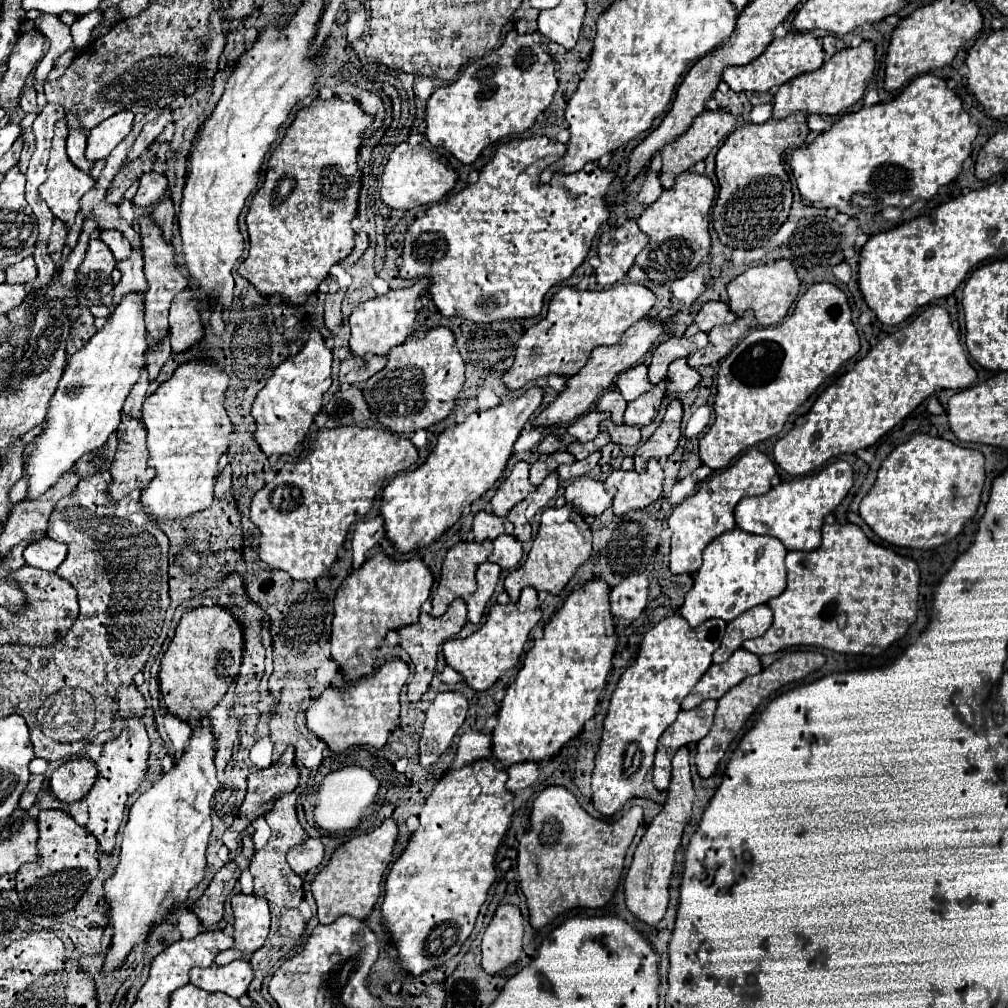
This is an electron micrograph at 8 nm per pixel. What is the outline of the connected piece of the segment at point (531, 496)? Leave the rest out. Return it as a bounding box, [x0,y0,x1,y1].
[526,473,558,519]

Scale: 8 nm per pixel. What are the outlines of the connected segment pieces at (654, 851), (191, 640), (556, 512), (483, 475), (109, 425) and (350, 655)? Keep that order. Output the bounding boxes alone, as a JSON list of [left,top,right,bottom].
[[624,747,694,925],[158,607,244,721],[504,503,592,603],[380,387,544,553],[24,295,146,501],[332,553,432,679]]

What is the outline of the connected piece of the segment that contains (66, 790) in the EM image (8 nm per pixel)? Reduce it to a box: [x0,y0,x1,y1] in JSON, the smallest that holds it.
[50,759,96,803]

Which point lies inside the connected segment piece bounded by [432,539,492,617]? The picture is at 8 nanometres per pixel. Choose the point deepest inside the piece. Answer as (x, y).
(457, 580)

